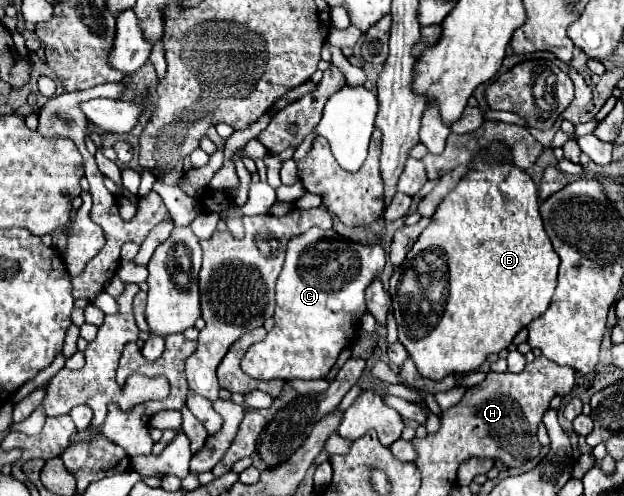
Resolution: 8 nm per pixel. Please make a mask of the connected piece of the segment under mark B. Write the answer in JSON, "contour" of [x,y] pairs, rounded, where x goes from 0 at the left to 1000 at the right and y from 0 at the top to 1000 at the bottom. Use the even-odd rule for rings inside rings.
{"contour":[[[792,284],[785,288],[779,300],[766,304],[756,325],[753,325],[753,345],[734,365],[734,373],[705,405],[699,429],[692,433],[689,454],[676,466],[676,474],[670,478],[670,486],[663,490],[663,498],[654,506],[651,514],[651,530],[638,534],[631,542],[631,554],[625,558],[625,599],[628,599],[628,619],[631,619],[631,639],[638,651],[638,675],[641,675],[641,692],[651,700],[651,708],[657,712],[657,720],[663,724],[670,748],[679,760],[689,764],[708,764],[718,752],[750,752],[756,744],[766,744],[779,720],[785,712],[798,712],[804,704],[811,704],[821,683],[827,679],[827,671],[833,663],[840,663],[853,643],[865,639],[885,603],[888,579],[891,579],[891,554],[894,554],[894,534],[897,522],[891,514],[891,506],[885,502],[885,490],[872,466],[872,450],[865,438],[865,405],[862,405],[862,377],[856,369],[856,361],[833,337],[827,337],[817,321],[811,321],[808,329],[785,329],[779,317],[821,317],[817,296],[811,296],[808,284]]]}

